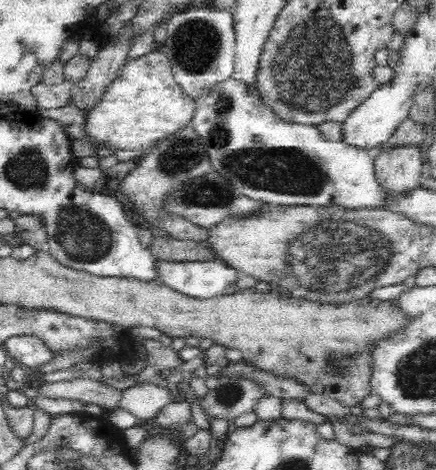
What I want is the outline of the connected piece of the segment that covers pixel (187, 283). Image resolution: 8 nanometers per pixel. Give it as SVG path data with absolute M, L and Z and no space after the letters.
M156 261L163 284L191 298L205 300L221 294L241 274L223 261Z

